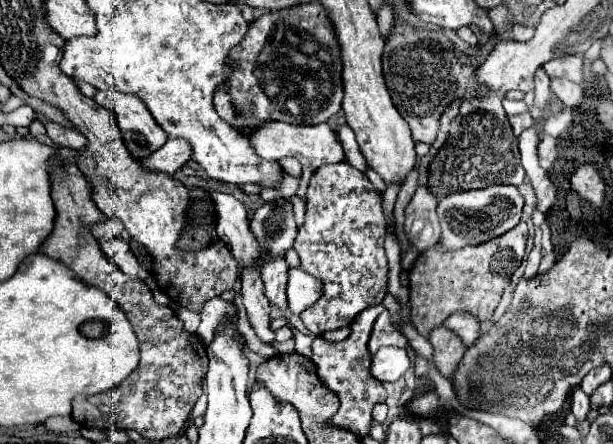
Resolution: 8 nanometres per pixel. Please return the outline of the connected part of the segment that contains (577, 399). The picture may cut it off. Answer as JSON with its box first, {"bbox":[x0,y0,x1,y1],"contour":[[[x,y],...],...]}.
{"bbox":[571,386,589,422],"contour":[[[581,386],[573,388],[571,394],[571,412],[577,416],[577,422],[583,422],[589,412],[589,396],[583,392]]]}

